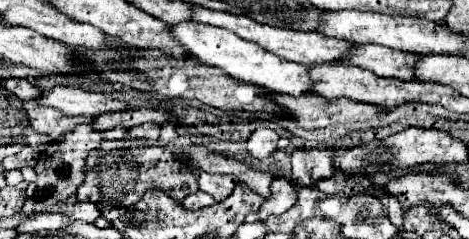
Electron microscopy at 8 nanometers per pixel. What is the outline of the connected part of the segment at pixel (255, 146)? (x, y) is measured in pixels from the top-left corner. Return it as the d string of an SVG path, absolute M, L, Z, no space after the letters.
M259 126L251 138L247 140L247 152L257 158L257 160L263 160L267 156L271 156L275 150L277 150L277 132L273 132L271 128L265 128L265 126Z

